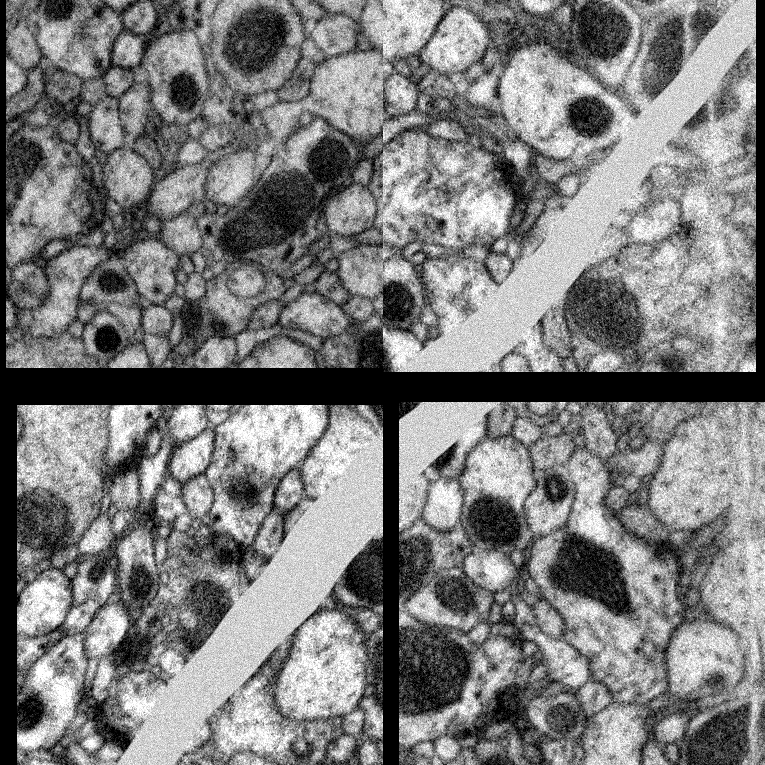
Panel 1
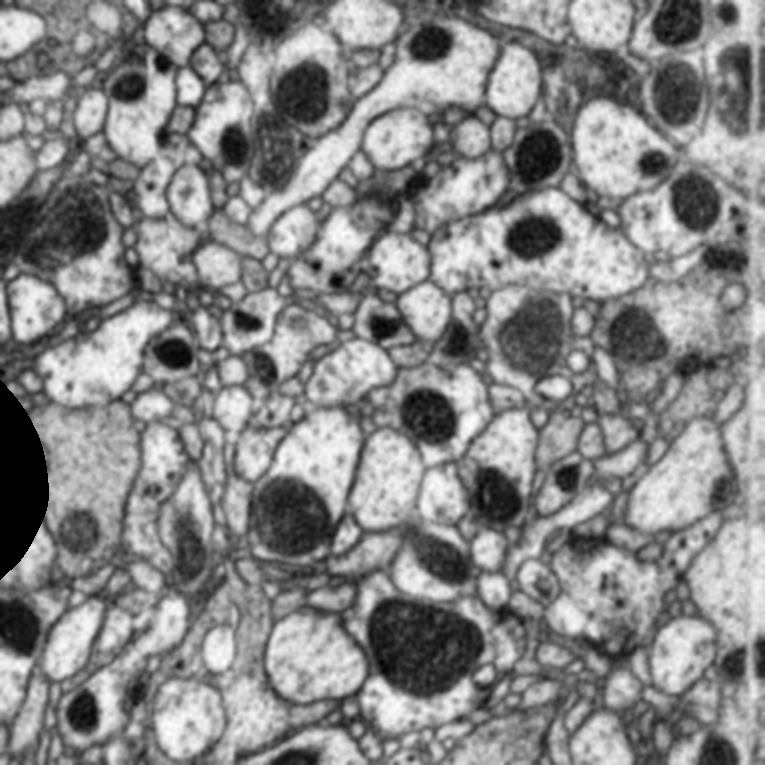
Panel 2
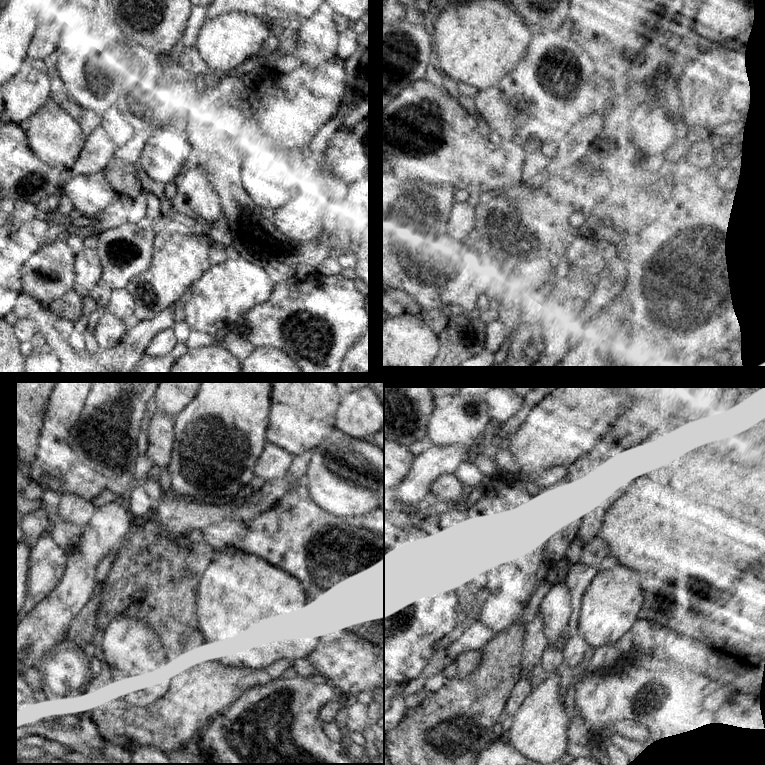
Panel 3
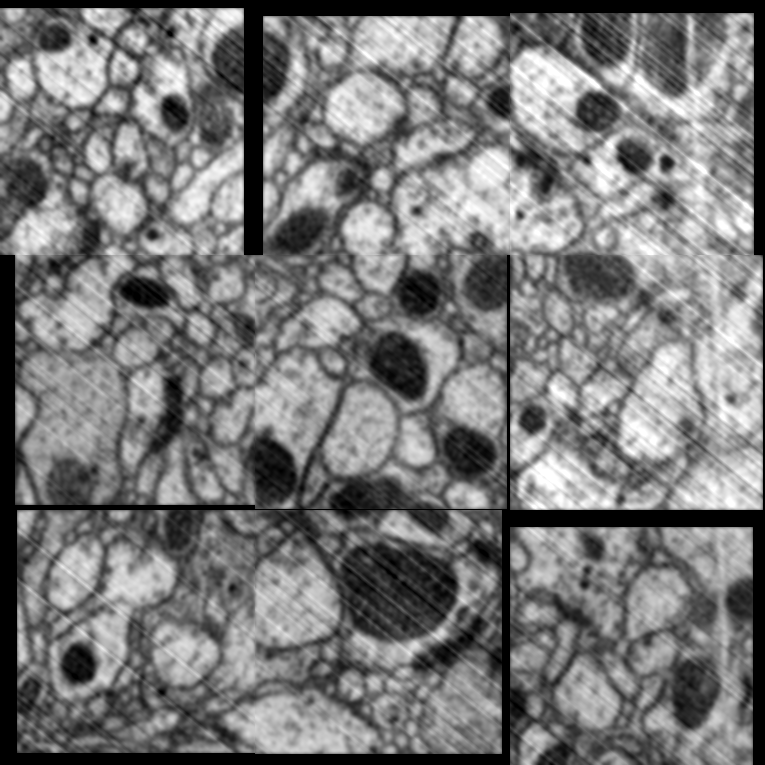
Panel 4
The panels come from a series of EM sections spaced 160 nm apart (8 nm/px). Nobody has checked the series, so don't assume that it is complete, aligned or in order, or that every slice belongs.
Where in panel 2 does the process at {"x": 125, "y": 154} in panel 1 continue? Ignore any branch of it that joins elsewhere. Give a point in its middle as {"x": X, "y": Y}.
{"x": 160, "y": 251}

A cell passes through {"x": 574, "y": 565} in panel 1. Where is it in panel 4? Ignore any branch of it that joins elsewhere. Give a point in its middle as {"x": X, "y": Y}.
{"x": 584, "y": 549}

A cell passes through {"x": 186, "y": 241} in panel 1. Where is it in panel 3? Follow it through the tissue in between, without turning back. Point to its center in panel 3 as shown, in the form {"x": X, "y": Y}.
{"x": 91, "y": 195}

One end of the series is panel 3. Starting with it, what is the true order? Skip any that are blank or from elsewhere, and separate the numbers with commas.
3, 2, 4, 1

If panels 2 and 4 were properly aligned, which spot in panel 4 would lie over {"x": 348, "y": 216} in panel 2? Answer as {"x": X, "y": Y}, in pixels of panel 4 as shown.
{"x": 311, "y": 190}

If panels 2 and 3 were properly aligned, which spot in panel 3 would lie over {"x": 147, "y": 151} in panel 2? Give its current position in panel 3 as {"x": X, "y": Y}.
{"x": 3, "y": 54}

